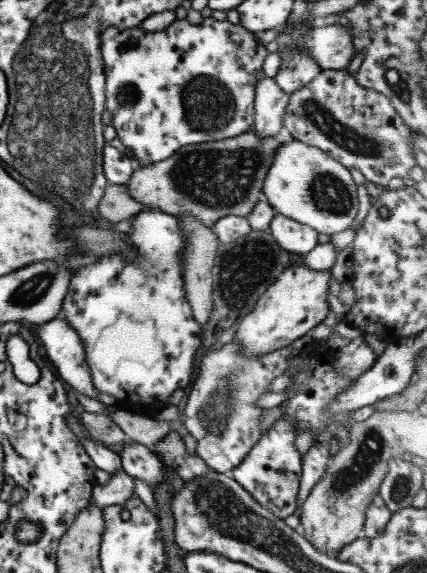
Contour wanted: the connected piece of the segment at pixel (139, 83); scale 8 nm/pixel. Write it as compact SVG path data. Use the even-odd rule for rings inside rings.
M206 17L202 18L199 25L190 24L186 19L173 19L165 28L155 32L144 31L140 27L120 29L109 25L109 27L105 27L105 29L101 31L100 39L100 53L104 66L103 73L105 73L104 108L110 112L110 126L115 130L116 137L120 140L124 148L129 150L129 154L131 154L136 168L165 160L165 158L171 156L178 148L186 144L213 142L215 140L239 136L243 134L243 132L249 131L253 125L253 96L255 84L265 75L261 66L263 60L265 60L265 56L267 56L265 45L259 38L255 37L254 32L245 30L241 25L233 24L227 21L227 19L219 21L212 17Z

